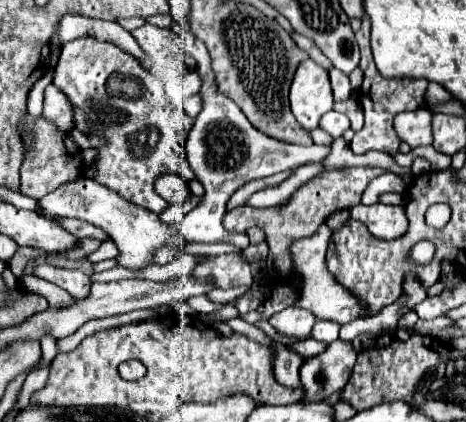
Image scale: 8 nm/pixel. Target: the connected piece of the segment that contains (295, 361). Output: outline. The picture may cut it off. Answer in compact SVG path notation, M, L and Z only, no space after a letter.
M276 343L276 361L274 361L274 377L278 383L286 387L302 387L298 379L298 371L302 365L302 357L282 347L282 343Z

